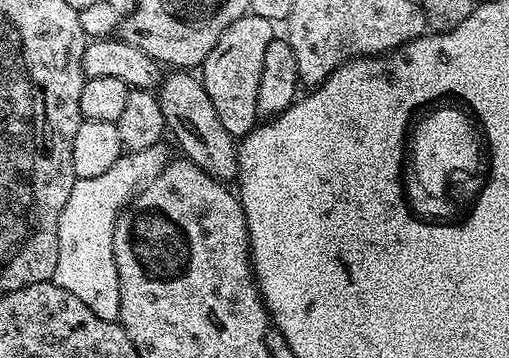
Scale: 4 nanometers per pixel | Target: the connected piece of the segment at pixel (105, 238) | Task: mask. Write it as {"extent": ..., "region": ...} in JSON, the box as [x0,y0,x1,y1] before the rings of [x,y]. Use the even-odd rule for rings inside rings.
{"extent":[54,142,170,322],"region":[[[159,142],[150,149],[125,150],[99,177],[77,179],[70,198],[58,217],[58,265],[54,282],[66,293],[74,293],[90,313],[102,321],[117,322],[120,318],[120,286],[118,265],[114,265],[114,225],[120,209],[127,207],[132,196],[170,161],[170,154]]]}

